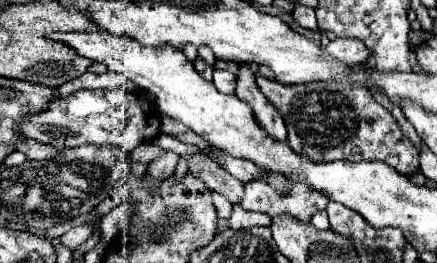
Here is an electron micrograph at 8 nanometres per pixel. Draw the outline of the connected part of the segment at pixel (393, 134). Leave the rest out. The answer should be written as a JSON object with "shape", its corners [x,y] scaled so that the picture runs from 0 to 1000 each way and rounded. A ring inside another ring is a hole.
{"shape":[[[586,274],[600,357],[641,418],[668,570],[700,586],[719,616],[755,608],[874,608],[915,662],[957,646],[957,570],[920,510],[902,441],[870,403],[838,327],[783,327],[773,312],[709,312],[691,327],[645,327]]]}

